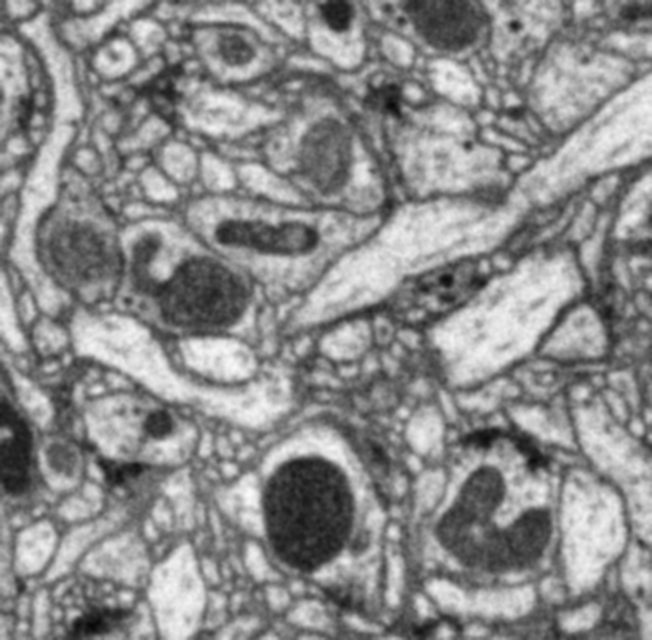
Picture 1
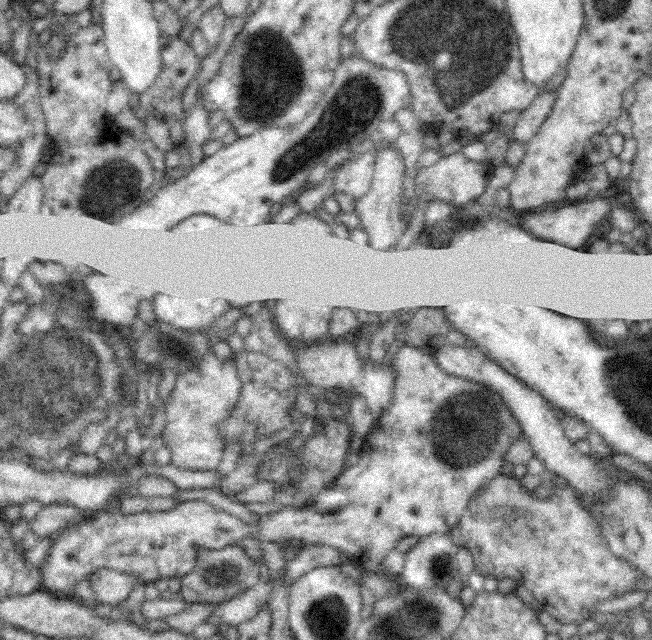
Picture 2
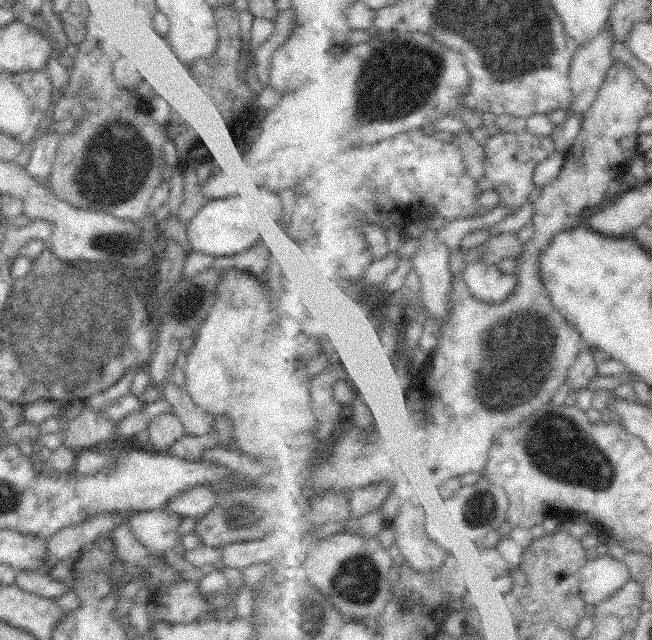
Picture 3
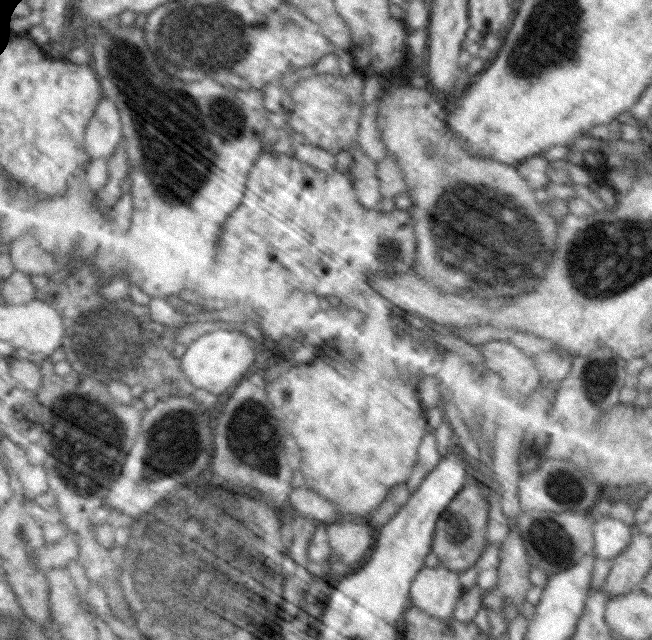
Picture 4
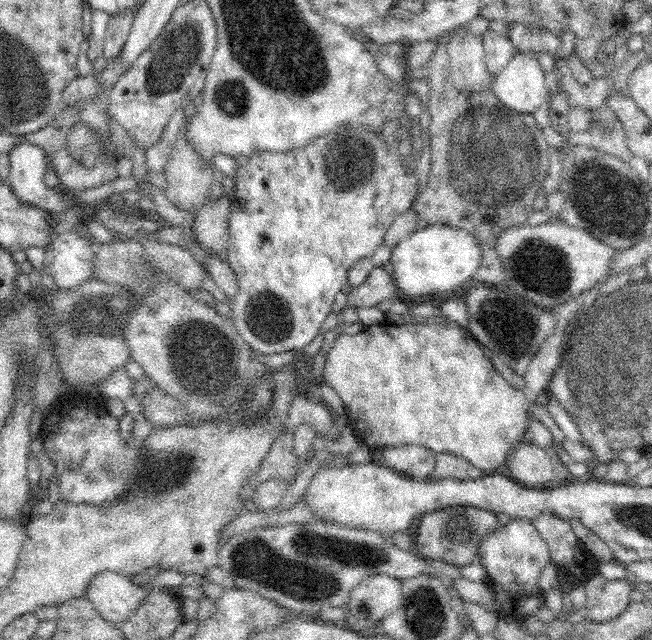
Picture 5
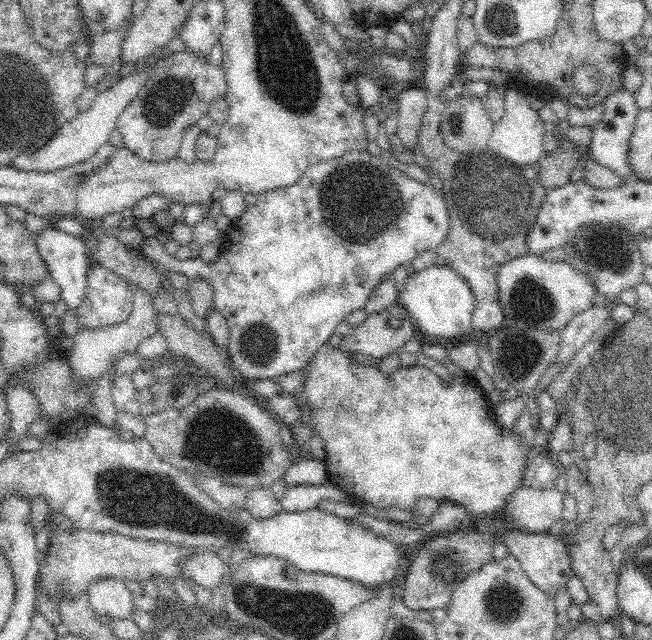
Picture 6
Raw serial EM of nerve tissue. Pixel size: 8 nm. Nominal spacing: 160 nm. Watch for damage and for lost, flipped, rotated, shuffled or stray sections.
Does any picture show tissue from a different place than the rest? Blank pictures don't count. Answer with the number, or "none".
none

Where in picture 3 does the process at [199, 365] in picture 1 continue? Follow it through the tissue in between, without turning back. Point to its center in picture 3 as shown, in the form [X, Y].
[226, 227]

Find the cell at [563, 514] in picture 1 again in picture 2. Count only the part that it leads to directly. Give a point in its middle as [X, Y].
[543, 6]

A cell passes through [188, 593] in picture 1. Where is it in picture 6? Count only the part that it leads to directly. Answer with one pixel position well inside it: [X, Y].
[519, 139]

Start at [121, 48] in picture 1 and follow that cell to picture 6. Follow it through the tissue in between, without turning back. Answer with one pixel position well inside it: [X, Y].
[497, 619]

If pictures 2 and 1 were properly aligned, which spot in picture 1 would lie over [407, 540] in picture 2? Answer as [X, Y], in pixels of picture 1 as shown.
[428, 88]

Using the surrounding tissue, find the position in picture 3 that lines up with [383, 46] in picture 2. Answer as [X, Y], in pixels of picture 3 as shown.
[412, 36]

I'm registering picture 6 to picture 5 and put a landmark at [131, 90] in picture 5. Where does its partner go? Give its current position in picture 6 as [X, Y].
[139, 124]

